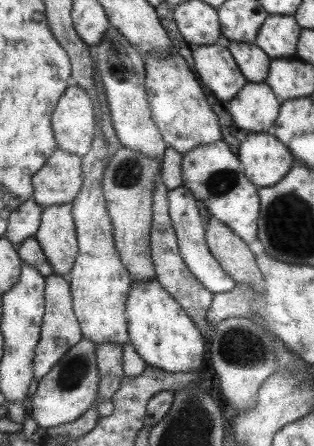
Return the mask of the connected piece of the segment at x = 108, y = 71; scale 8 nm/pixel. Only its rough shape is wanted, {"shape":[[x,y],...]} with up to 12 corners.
{"shape":[[109,27],[93,47],[112,126],[127,151],[163,161],[146,64]]}

